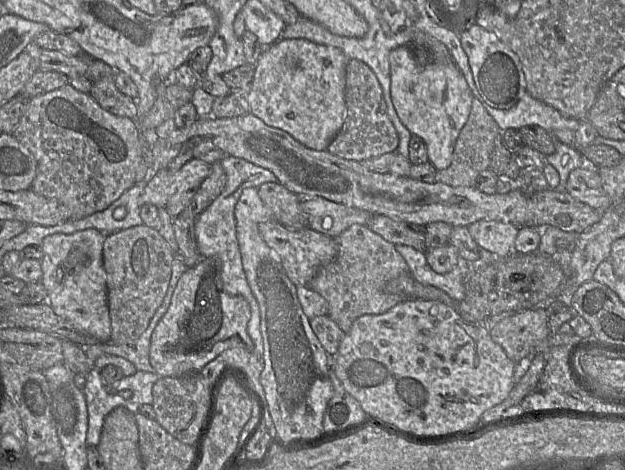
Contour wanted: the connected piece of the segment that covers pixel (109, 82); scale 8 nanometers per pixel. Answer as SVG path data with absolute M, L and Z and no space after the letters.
M114 76L103 77L92 83L89 95L106 111L120 117L134 120L137 116L136 100L121 93Z

